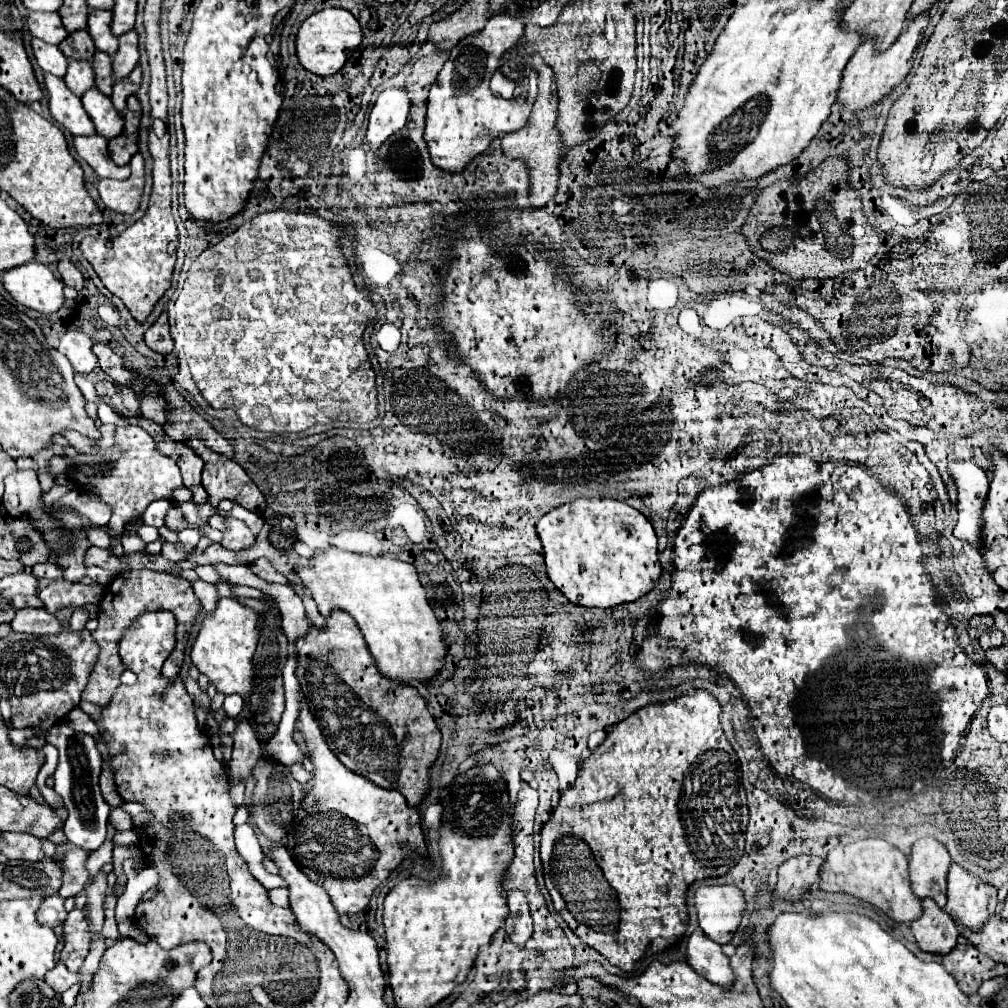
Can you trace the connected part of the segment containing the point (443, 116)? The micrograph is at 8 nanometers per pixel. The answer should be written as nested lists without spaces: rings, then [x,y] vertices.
[[[499,12],[487,18],[485,28],[481,32],[461,38],[459,44],[451,48],[451,54],[429,92],[425,126],[425,140],[429,146],[431,160],[441,170],[463,170],[473,156],[487,150],[495,136],[515,132],[523,128],[523,124],[527,124],[535,92],[529,92],[525,100],[503,100],[497,98],[489,88],[489,80],[499,68],[501,56],[517,44],[523,32],[525,26],[515,16],[511,16],[509,12]]]

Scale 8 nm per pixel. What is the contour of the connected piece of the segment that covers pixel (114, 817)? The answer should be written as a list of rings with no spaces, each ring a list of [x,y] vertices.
[[[111,808],[109,824],[111,824],[115,830],[131,830],[131,828],[133,828],[131,816],[129,816],[127,812],[123,812],[121,808]]]

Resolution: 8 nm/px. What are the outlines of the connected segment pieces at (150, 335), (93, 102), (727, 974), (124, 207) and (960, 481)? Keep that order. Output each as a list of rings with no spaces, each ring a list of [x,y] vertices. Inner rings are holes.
[[[163,312],[153,326],[145,332],[145,344],[161,354],[167,354],[173,350],[173,338],[169,332],[169,322],[167,322],[167,312]]]
[[[97,88],[87,90],[83,96],[83,108],[87,110],[87,114],[91,116],[95,130],[99,136],[103,138],[113,138],[123,130],[123,118],[119,112],[115,112],[111,100],[103,94],[99,94]]]
[[[695,930],[687,940],[687,964],[709,982],[719,986],[731,986],[733,972],[729,968],[729,958],[723,954],[721,946]]]
[[[135,154],[129,166],[131,166],[131,176],[127,180],[119,182],[119,180],[101,178],[97,182],[97,190],[99,190],[103,204],[119,214],[133,214],[139,208],[143,186],[145,186],[141,154]]]
[[[951,460],[947,470],[957,488],[957,512],[959,520],[953,534],[961,540],[981,546],[981,508],[987,498],[987,474],[969,460]]]

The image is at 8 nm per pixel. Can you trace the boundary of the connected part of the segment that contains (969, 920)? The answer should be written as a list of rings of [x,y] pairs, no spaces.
[[[955,862],[949,866],[947,876],[947,904],[943,910],[967,928],[979,930],[995,914],[997,888]]]

